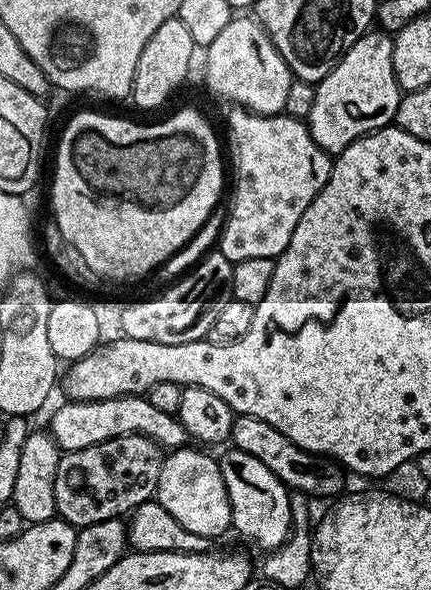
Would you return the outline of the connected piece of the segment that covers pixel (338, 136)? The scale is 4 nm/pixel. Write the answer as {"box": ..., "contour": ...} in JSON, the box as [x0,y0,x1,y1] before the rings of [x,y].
{"box":[306,31,402,155],"contour":[[[369,31],[358,38],[345,51],[344,57],[316,85],[314,107],[310,107],[310,115],[306,118],[308,133],[329,155],[341,153],[350,143],[375,129],[384,129],[396,120],[398,103],[402,96],[400,85],[394,75],[394,47],[392,37],[383,31]]]}

